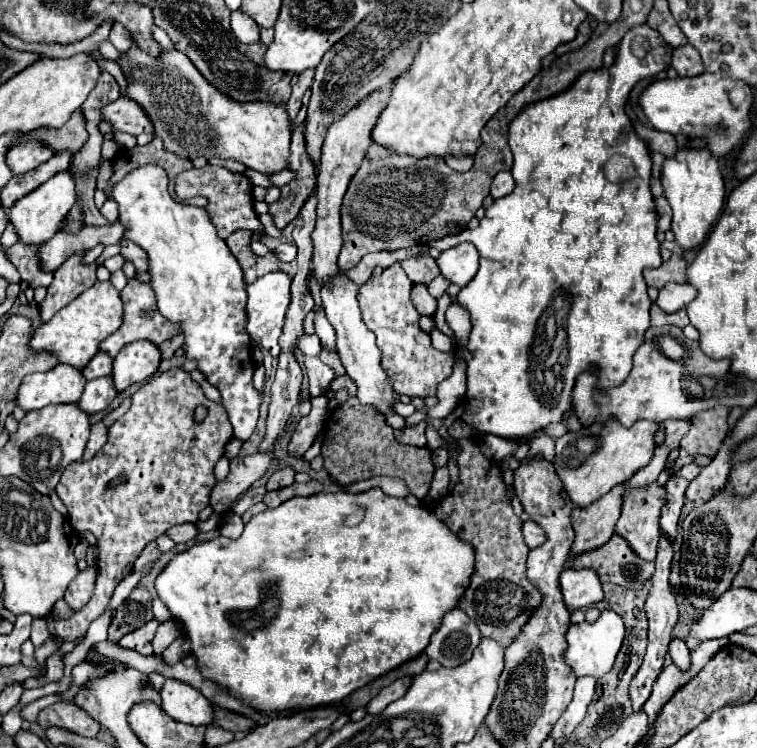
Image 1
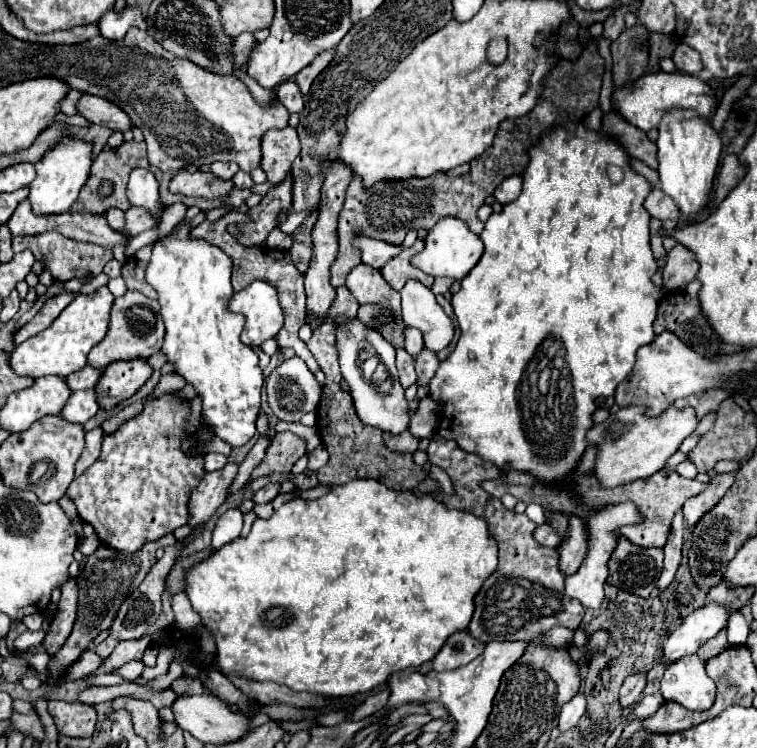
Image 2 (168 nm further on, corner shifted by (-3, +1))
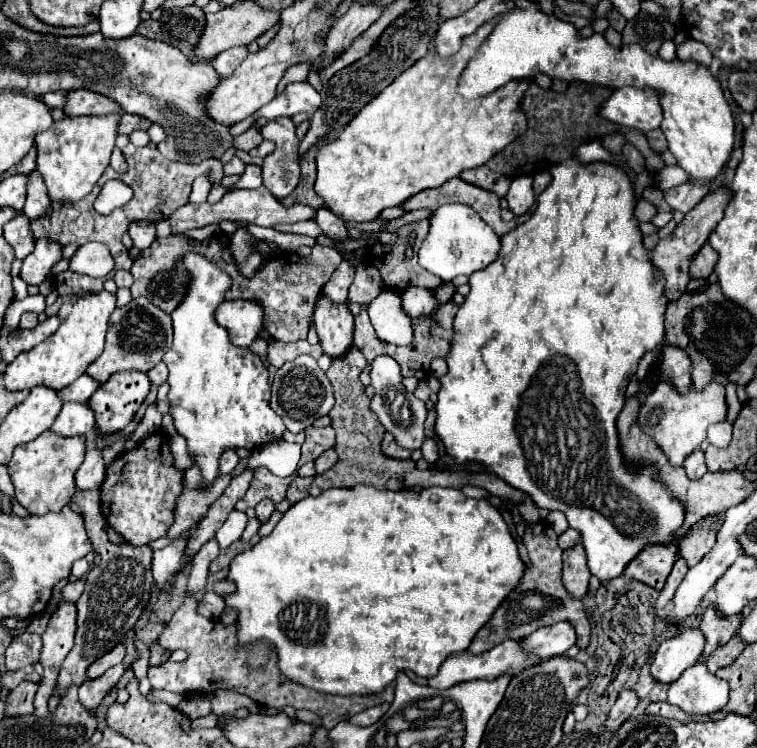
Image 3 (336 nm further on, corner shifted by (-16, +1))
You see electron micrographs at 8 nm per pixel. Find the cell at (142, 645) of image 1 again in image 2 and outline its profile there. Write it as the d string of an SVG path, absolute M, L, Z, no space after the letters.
M141 638L141 640L127 640L127 642L119 642L115 646L115 650L111 652L109 658L105 658L103 666L99 666L95 670L95 674L91 676L99 676L99 674L111 674L115 670L119 670L125 662L131 660L141 660L145 648L149 646L149 638Z

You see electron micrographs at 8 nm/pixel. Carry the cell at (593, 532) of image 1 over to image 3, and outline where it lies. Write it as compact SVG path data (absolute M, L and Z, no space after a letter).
M582 542L576 546L564 550L564 586L572 596L582 598L588 592L588 580L590 580L590 570L586 566L586 554Z

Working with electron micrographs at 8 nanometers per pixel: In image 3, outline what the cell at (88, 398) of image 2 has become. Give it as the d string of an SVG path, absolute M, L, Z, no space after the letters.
M66 402L50 430L62 436L76 436L76 434L86 434L94 426L96 426L94 410L90 408L88 402Z

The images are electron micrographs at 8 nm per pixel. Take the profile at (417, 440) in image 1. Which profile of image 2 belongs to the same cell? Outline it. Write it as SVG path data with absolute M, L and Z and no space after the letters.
M385 432L383 434L383 442L395 452L415 452L417 450L417 446L419 446L419 442L417 442L417 438L415 436L411 436L411 432L403 432L403 434L399 434L399 436L391 436L389 432Z

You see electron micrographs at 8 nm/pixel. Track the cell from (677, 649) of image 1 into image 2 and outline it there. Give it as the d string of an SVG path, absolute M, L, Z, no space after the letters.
M697 654L673 662L661 680L663 698L687 710L703 712L715 700L715 682L705 674L705 662Z

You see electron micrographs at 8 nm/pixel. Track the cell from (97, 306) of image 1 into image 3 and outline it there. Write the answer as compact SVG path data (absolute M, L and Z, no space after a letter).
M102 290L100 294L78 296L76 302L62 304L58 312L60 328L56 330L56 334L52 334L32 350L22 352L14 362L10 362L4 372L4 386L8 390L24 390L24 388L34 388L44 384L62 390L68 384L72 384L76 378L80 378L86 372L86 368L104 350L108 320L114 308L116 308L116 294L106 290Z

